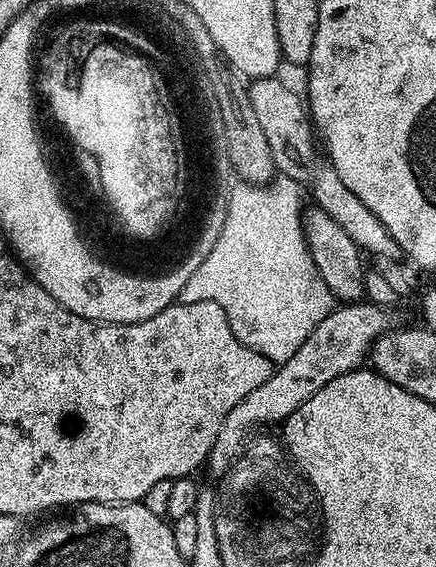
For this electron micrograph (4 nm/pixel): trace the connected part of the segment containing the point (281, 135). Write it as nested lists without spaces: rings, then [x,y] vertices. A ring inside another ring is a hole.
[[[281,77],[256,78],[249,83],[249,94],[253,111],[261,125],[268,148],[271,149],[275,171],[279,175],[288,177],[299,184],[307,182],[314,193],[313,205],[322,209],[344,228],[345,234],[355,242],[360,251],[367,255],[375,254],[378,260],[398,260],[403,257],[402,249],[392,240],[388,228],[380,224],[380,220],[356,196],[356,192],[344,188],[344,180],[334,171],[334,167],[325,161],[318,162],[318,150],[314,147],[316,132],[312,127],[312,120],[308,115],[308,106],[303,95],[298,94],[290,86],[281,82]]]

